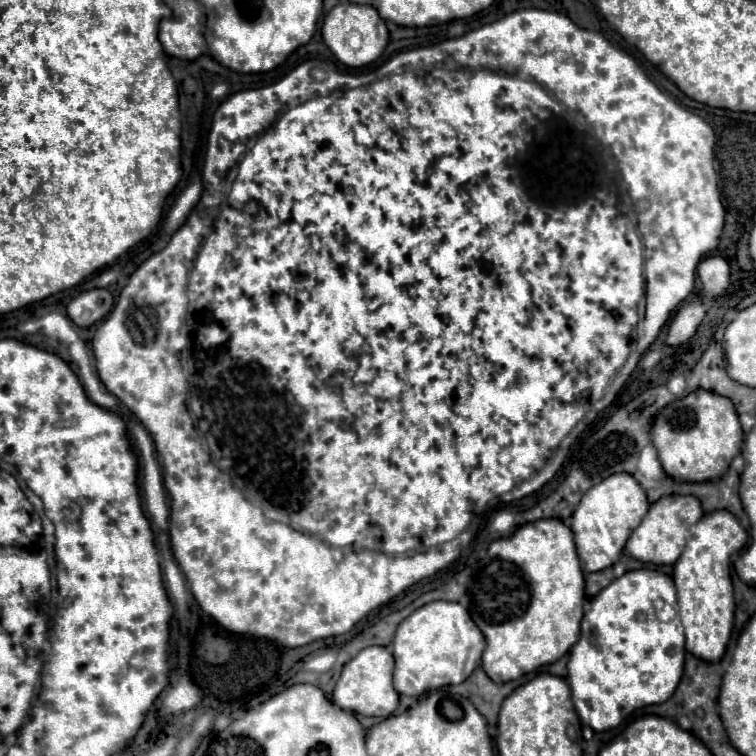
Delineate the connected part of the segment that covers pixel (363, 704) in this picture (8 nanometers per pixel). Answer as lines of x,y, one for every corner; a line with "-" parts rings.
370,646
358,652
342,670
332,702
340,706
342,710
350,710
364,716
390,716
398,708
398,692
392,686
392,670
394,670
394,658
392,652
384,646

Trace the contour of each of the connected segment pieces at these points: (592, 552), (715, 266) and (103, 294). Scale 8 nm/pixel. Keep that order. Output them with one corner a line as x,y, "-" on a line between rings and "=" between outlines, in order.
612,474
610,478
604,478
598,486
592,486
582,496
570,526
574,532
576,552
582,570
590,574
612,566
620,558
628,536
642,522
646,512
648,512
646,492
630,474
=
706,256
698,264
698,276
702,280
702,296
720,296
730,285
730,266
722,256
=
94,288
76,296
66,306
66,314
76,326
92,326
112,310
112,304
114,304
114,298
108,290

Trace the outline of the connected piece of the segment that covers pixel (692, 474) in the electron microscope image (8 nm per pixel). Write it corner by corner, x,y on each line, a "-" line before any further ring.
694,390
662,408
652,424
652,446
664,472
684,482
706,482
720,478
732,458
740,452
744,432
730,398
710,390

